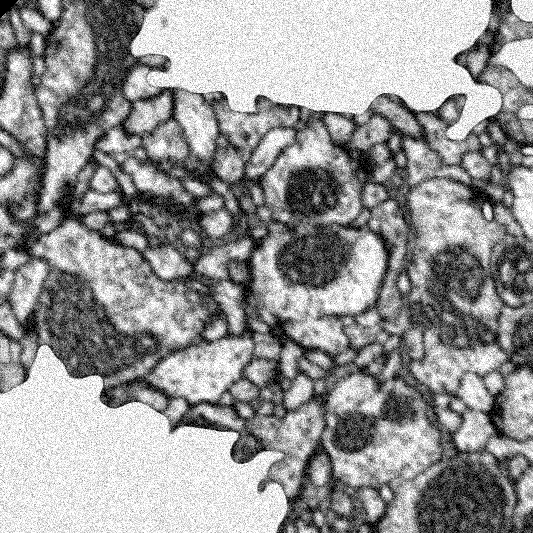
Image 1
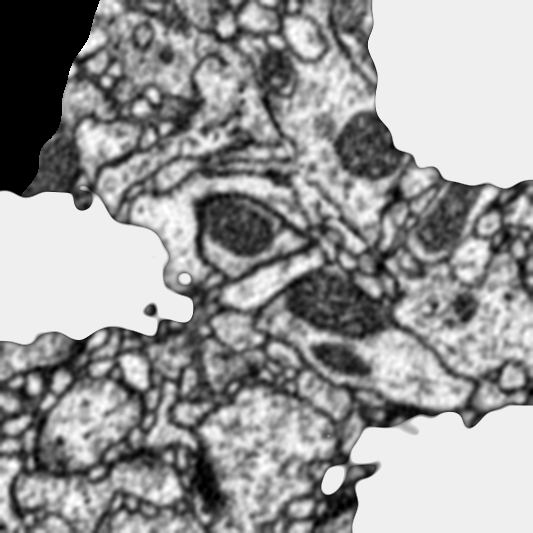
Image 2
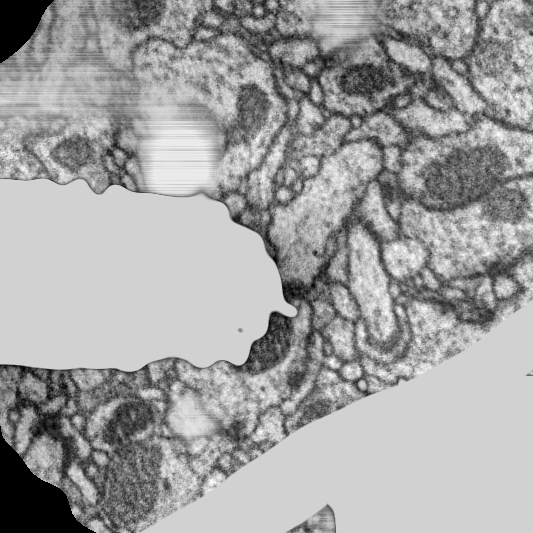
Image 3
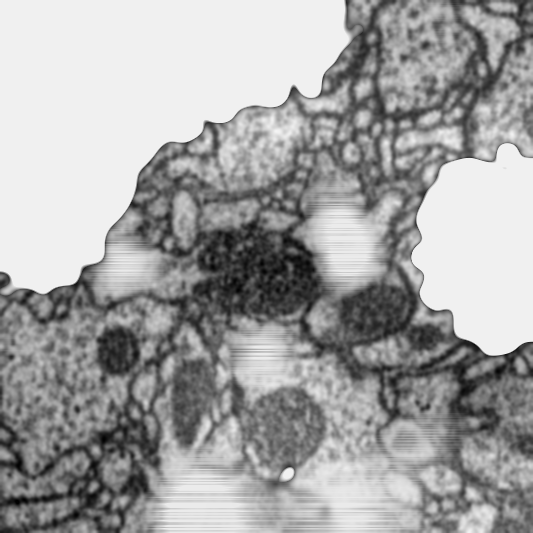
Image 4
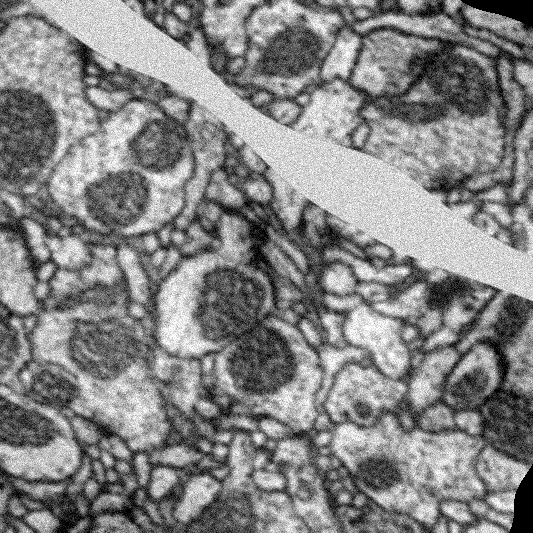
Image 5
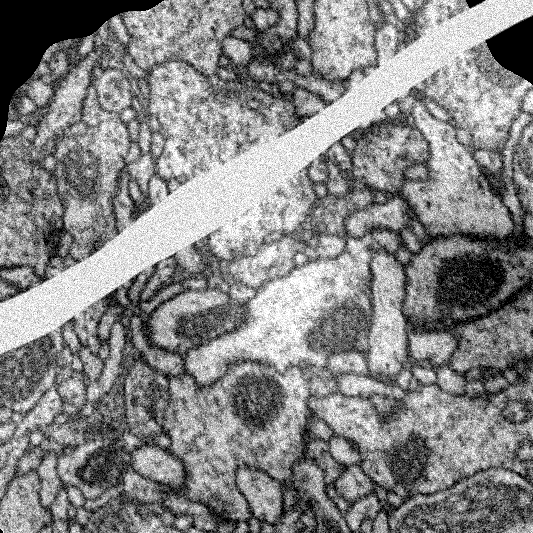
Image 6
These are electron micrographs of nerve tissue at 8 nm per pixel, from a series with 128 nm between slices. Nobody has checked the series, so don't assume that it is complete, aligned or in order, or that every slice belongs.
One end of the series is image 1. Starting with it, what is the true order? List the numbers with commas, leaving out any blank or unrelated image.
1, 5, 3, 6, 2, 4

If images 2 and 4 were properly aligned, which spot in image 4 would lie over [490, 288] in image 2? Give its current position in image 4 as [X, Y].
[113, 374]

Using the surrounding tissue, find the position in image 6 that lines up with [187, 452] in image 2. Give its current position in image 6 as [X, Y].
[260, 96]

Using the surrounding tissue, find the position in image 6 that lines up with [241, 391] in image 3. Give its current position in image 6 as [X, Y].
[243, 458]

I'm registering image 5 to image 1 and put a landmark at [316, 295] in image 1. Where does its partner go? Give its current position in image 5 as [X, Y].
[222, 254]

